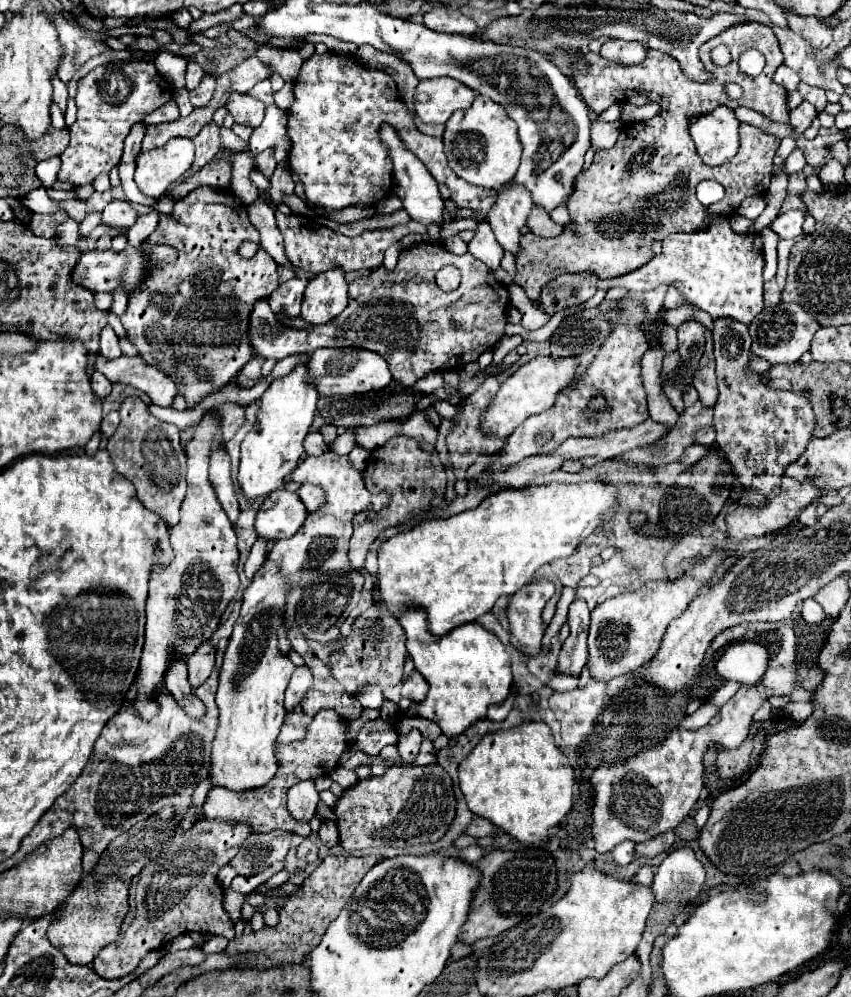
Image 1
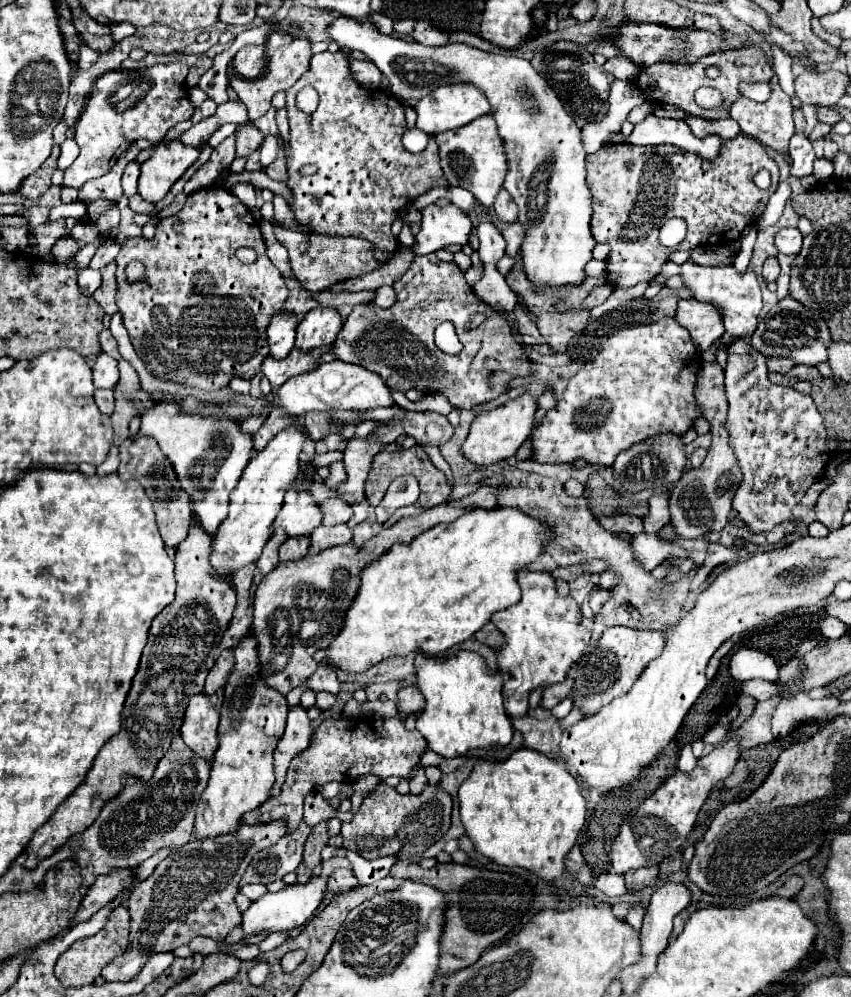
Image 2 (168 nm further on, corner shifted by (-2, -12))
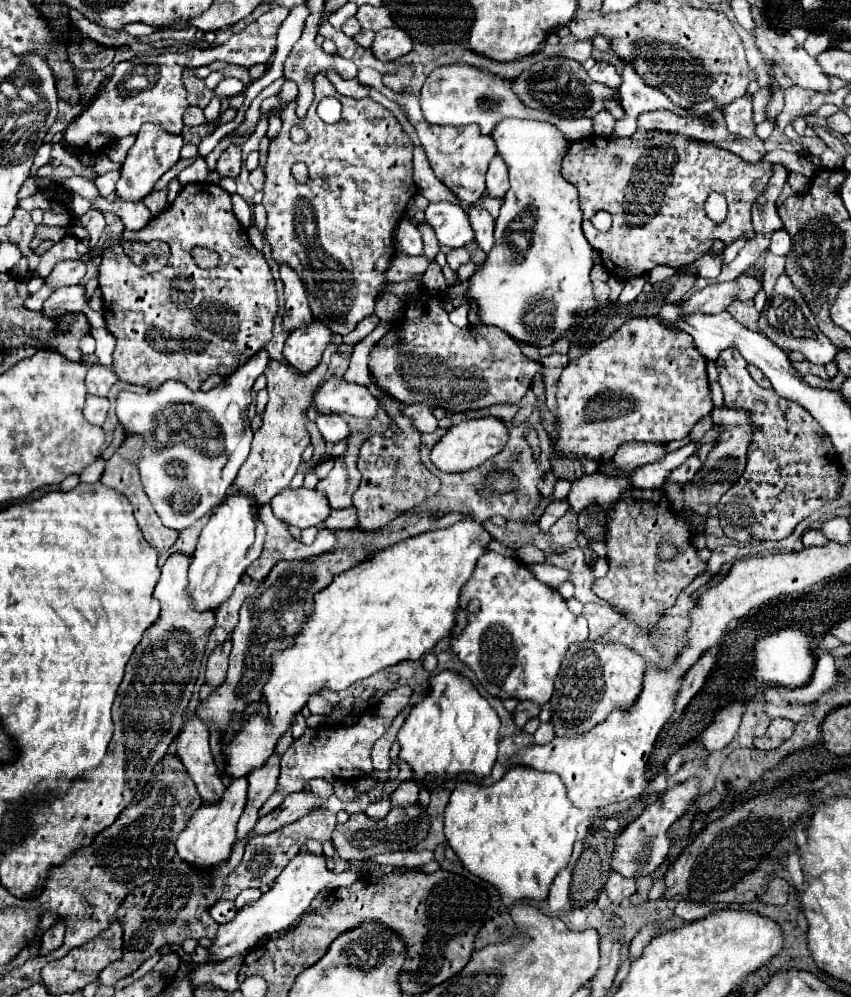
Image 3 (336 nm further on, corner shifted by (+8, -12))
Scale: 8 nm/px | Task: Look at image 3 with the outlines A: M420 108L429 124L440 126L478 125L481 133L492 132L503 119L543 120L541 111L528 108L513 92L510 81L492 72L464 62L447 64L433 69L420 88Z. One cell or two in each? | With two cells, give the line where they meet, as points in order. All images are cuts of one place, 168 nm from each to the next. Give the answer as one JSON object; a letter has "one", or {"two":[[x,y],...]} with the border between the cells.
{"A":"one"}

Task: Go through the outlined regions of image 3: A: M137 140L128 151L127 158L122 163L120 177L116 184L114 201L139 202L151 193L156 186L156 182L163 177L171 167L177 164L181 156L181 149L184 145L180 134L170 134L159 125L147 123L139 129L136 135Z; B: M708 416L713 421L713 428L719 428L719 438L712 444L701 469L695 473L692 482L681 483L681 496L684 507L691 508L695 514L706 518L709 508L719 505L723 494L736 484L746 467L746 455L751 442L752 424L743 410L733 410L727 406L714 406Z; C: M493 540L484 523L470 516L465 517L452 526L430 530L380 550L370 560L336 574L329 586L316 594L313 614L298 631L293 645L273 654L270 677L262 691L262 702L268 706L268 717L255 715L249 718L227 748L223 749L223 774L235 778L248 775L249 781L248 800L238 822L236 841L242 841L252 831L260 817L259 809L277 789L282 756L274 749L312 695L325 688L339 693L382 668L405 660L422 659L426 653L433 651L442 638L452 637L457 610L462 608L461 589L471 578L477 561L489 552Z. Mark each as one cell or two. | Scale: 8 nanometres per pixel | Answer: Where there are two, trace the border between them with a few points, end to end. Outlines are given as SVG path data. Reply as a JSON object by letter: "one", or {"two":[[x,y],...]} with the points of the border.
{"A":"one","B":"one","C":{"two":[[273,750],[262,765],[247,774]]}}

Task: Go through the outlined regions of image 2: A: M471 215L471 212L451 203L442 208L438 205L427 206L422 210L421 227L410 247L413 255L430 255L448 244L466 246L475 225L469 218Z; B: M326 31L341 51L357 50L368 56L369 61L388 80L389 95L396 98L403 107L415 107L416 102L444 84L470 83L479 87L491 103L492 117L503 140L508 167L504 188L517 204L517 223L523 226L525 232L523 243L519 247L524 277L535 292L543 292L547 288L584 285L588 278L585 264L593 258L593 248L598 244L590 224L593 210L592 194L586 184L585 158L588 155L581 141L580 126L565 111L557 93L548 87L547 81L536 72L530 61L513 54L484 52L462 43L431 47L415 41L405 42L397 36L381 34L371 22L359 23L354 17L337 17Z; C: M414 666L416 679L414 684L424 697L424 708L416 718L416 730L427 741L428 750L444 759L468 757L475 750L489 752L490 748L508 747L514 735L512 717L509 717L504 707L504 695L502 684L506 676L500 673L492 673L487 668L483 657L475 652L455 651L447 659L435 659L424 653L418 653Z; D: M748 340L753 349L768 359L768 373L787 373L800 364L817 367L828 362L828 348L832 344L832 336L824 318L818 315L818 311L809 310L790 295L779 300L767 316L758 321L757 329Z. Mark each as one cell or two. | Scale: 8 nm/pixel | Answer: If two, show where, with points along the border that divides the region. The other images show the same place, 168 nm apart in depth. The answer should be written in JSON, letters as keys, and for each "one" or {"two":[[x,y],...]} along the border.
{"A":"one","B":"one","C":"one","D":{"two":[[768,359],[772,355],[789,356],[796,364]]}}

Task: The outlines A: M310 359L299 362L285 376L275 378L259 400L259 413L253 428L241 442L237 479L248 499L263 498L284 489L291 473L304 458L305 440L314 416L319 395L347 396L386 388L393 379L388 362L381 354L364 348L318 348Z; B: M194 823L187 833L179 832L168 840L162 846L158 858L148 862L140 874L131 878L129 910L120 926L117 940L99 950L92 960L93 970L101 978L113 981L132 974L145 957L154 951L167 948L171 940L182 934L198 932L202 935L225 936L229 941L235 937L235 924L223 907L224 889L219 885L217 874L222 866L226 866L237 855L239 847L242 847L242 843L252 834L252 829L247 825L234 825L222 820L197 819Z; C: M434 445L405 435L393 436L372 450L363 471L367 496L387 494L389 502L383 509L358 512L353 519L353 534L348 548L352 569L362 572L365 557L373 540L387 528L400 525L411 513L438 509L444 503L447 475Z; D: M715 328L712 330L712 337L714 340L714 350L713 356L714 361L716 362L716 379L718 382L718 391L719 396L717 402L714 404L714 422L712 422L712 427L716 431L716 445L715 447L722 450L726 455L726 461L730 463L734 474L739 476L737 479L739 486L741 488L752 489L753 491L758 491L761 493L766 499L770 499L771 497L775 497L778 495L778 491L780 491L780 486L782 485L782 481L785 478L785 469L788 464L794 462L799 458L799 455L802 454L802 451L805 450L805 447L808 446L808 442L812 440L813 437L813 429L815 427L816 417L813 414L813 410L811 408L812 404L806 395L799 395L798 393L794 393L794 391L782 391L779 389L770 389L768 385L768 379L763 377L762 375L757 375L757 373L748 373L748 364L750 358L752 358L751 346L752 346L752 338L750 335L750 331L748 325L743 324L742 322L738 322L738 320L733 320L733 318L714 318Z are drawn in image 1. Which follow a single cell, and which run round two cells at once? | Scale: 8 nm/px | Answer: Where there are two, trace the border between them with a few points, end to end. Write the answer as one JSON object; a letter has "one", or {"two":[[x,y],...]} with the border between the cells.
{"A":{"two":[[309,359],[310,378],[316,385],[318,395]]},"B":"one","C":"one","D":"one"}

